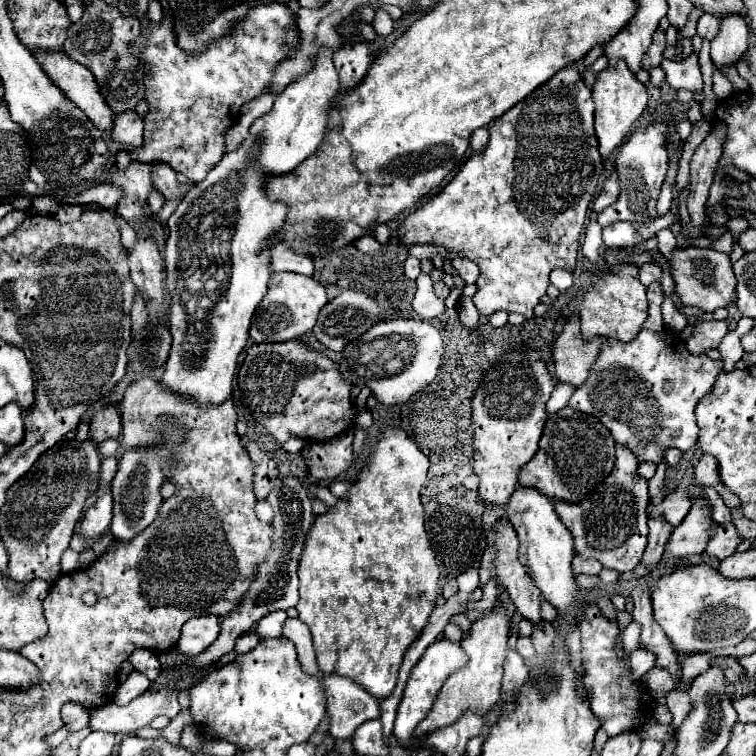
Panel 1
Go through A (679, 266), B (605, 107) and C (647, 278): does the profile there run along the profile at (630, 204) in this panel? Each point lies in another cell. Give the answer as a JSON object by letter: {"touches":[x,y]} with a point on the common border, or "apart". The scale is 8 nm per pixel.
{"A":"apart","B":{"touches":[624,140]},"C":"apart"}

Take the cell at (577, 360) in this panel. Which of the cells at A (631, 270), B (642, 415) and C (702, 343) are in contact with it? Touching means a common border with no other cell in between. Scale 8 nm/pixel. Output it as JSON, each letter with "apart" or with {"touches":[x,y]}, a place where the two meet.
{"A":{"touches":[581,332]},"B":{"touches":[591,365]},"C":"apart"}

